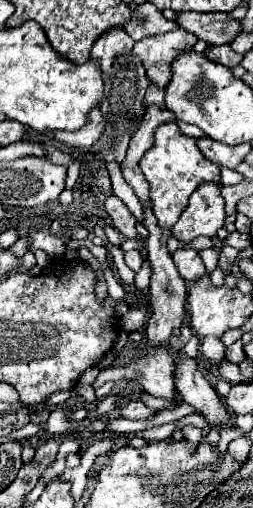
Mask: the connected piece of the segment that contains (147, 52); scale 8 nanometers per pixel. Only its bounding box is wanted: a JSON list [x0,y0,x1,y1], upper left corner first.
[132,29,196,89]

